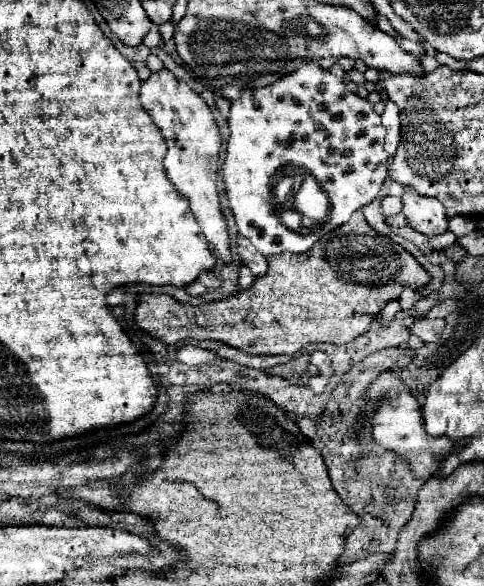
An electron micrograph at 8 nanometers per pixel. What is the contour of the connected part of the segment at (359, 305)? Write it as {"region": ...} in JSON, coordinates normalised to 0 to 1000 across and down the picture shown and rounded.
{"region":[[[733,360],[725,377],[696,391],[696,401],[659,408],[638,432],[576,432],[552,439],[552,445],[552,469],[531,473],[514,493],[452,514],[415,517],[415,524],[370,517],[353,503],[291,503],[279,524],[279,548],[300,568],[349,589],[382,578],[444,578],[514,606],[605,606],[634,585],[713,589],[729,582],[738,572],[754,568],[767,544],[783,538],[800,514],[824,510],[833,490],[866,497],[890,476],[829,418],[767,391],[746,360]]]}

